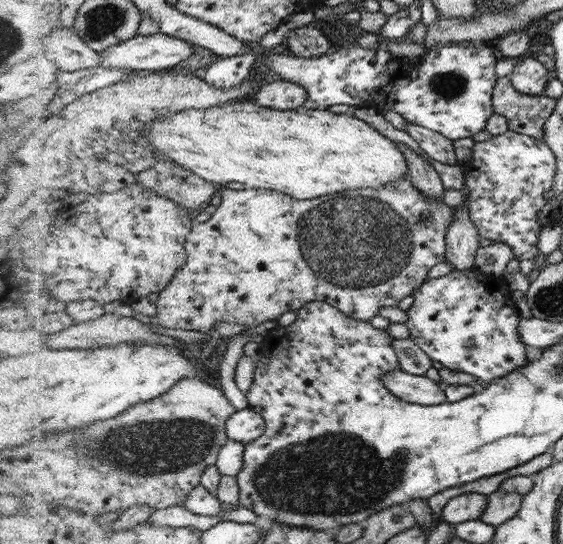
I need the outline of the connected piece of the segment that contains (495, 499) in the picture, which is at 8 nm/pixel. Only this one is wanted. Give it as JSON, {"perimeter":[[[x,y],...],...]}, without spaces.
{"perimeter":[[[498,490],[487,497],[488,507],[480,519],[493,528],[511,520],[521,508],[522,495],[516,492]]]}

